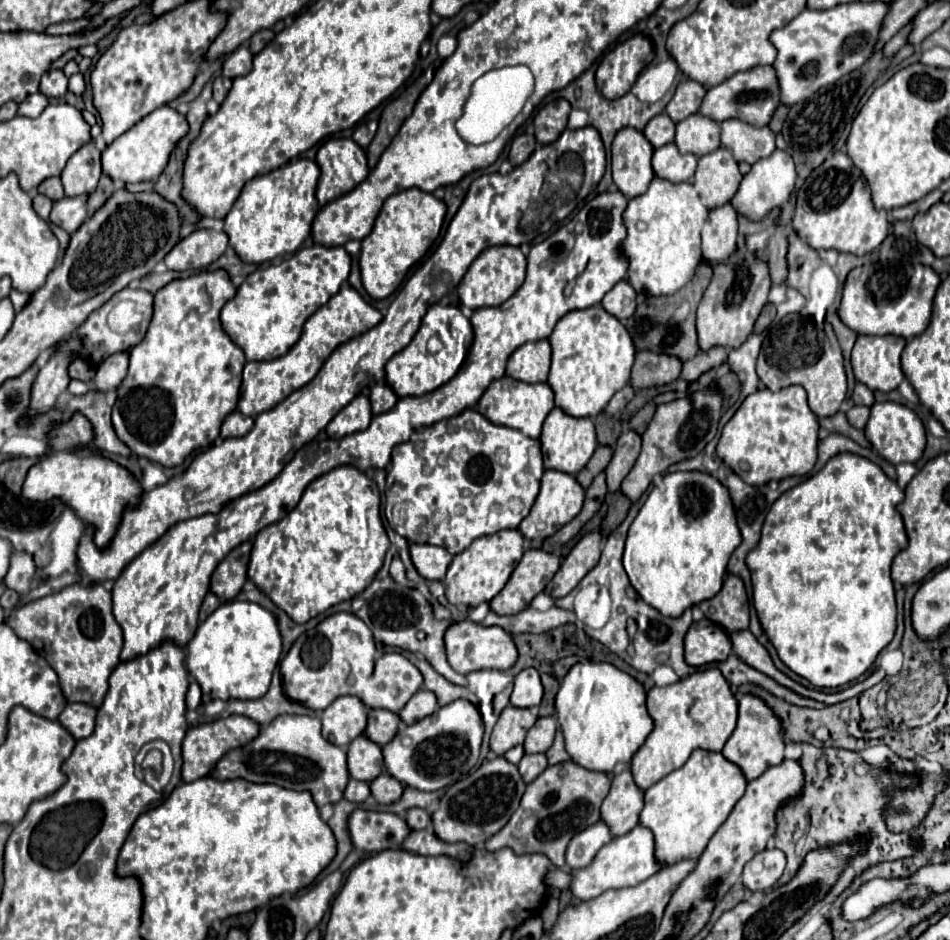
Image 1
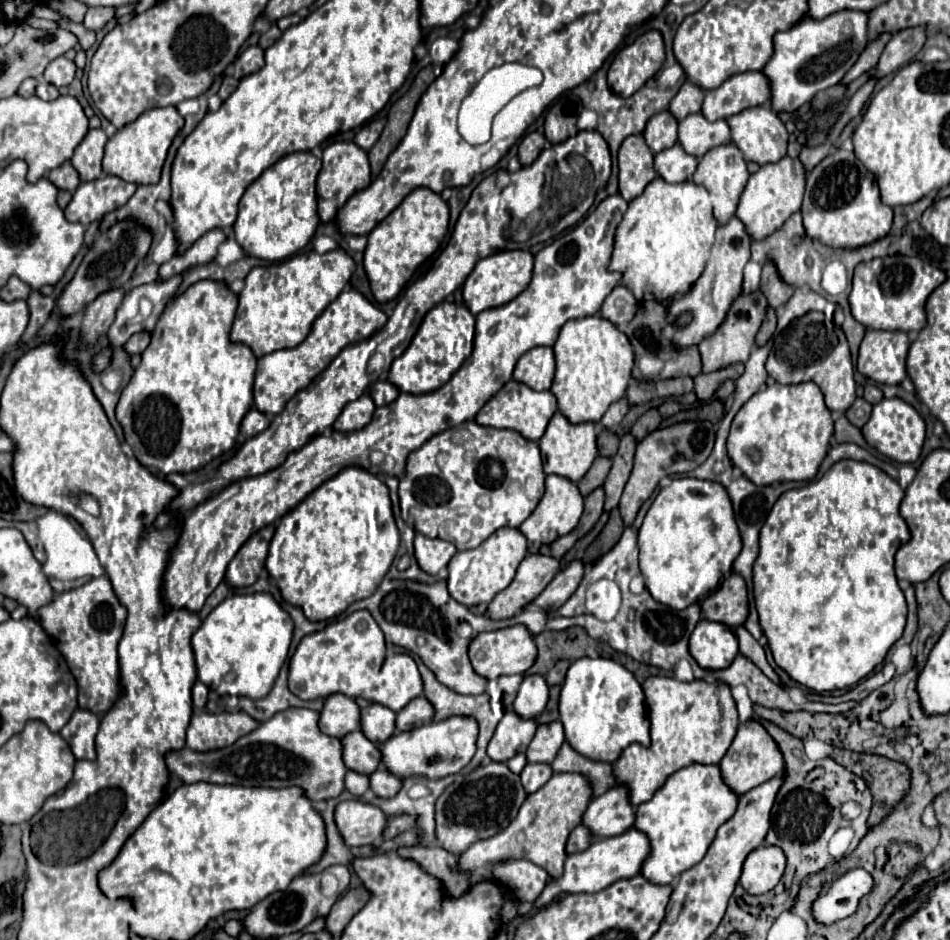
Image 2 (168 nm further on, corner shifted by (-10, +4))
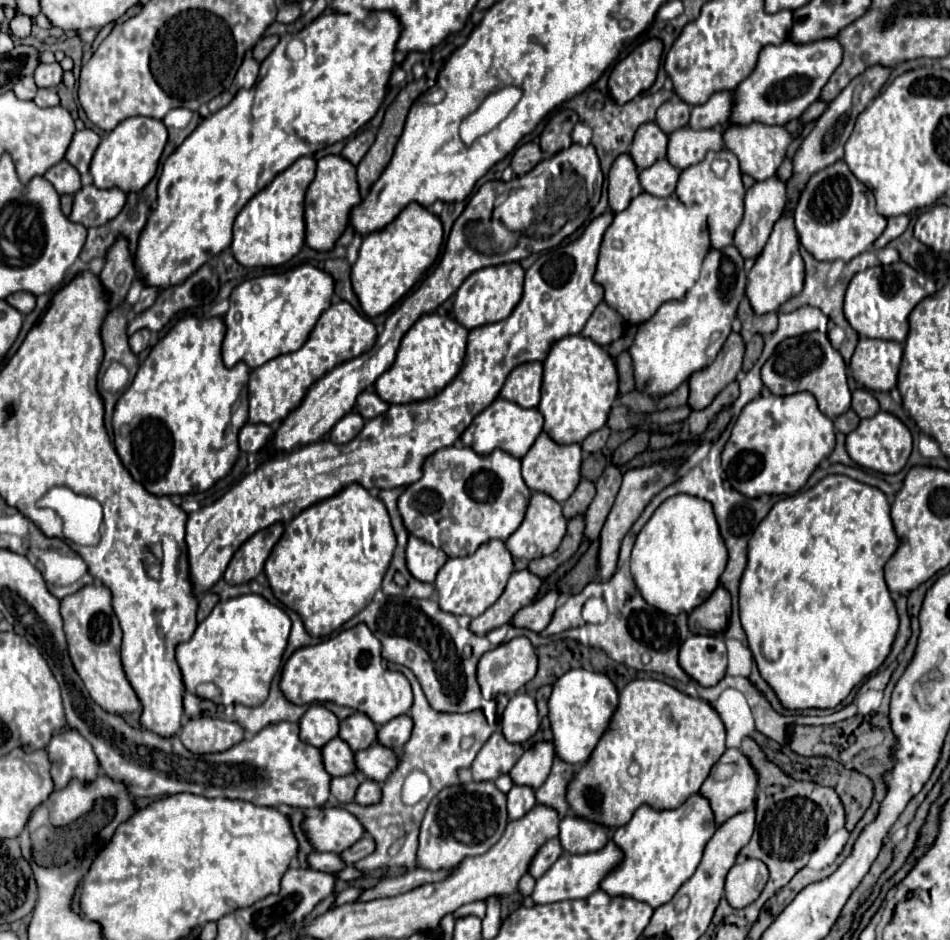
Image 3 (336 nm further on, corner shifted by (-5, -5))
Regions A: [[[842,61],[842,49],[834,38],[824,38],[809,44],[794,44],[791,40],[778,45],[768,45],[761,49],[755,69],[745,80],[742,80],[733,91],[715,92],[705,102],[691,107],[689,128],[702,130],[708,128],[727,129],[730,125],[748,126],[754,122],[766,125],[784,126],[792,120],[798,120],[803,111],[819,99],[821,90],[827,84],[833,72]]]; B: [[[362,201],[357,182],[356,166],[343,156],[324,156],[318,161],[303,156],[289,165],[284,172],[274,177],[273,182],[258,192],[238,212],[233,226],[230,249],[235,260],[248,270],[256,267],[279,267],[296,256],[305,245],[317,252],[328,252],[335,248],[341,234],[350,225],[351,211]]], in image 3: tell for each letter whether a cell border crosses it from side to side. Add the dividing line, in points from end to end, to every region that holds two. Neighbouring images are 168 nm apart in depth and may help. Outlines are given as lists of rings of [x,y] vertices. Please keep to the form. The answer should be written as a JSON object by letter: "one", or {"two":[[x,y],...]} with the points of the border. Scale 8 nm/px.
{"A":{"two":[[732,91],[732,105],[728,115],[729,125]]},"B":{"two":[[316,161],[314,177],[306,187],[303,199],[304,243]]}}

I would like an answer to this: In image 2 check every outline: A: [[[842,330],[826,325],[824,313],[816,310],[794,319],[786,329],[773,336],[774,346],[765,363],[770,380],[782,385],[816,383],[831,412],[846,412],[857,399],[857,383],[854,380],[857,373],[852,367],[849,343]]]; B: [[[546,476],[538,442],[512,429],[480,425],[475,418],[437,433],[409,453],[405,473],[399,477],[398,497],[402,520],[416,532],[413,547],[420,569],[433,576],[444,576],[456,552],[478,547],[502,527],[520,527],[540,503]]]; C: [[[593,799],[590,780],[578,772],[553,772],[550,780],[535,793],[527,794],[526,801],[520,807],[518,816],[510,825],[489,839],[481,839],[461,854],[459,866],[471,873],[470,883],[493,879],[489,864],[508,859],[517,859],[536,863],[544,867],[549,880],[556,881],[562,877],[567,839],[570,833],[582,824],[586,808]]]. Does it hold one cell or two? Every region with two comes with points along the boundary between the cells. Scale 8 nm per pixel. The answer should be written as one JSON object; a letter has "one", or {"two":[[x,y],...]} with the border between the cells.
{"A":"one","B":{"two":[[416,532],[432,538],[449,540],[458,550]]},"C":"one"}

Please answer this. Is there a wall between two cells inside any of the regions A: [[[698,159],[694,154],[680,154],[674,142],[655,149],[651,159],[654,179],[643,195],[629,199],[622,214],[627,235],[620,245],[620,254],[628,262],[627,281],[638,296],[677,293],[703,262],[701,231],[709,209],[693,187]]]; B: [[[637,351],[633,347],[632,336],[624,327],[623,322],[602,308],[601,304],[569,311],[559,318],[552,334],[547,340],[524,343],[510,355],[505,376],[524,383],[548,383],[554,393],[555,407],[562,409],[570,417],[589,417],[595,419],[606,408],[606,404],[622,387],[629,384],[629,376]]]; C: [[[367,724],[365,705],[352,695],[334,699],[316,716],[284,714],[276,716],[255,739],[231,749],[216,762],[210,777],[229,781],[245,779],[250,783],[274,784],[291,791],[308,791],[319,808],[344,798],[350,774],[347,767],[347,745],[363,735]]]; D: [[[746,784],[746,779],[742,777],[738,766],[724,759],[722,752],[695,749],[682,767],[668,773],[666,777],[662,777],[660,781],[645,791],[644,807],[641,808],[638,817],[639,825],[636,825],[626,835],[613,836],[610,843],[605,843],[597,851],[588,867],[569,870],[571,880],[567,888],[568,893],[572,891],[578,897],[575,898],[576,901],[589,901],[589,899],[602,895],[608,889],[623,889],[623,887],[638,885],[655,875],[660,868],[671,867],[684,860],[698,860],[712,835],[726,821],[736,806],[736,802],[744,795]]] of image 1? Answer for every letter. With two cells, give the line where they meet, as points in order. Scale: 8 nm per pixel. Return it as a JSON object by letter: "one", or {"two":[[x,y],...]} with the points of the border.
{"A":{"two":[[655,176],[666,178],[672,182],[691,181]]},"B":{"two":[[548,340],[550,345],[550,365],[545,382]]},"C":{"two":[[319,716],[320,733],[330,742],[345,749]]},"D":{"two":[[639,825],[645,826],[651,832],[654,858],[661,867]]}}

